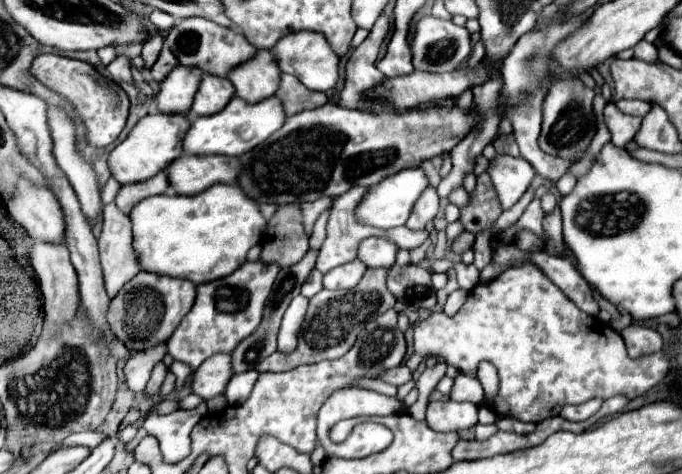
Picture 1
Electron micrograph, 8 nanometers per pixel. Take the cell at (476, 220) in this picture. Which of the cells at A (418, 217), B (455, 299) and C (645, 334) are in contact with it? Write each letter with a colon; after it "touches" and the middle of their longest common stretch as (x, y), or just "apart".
A: apart
B: apart
C: apart

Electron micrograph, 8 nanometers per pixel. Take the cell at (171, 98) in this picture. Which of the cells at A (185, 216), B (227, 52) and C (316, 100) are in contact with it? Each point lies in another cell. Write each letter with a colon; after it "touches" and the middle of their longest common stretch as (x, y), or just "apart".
A: apart
B: touches (192, 66)
C: apart

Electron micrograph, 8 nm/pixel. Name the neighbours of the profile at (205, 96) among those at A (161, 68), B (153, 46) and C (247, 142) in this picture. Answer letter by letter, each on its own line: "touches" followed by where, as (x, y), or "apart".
A: apart
B: apart
C: touches (215, 112)

